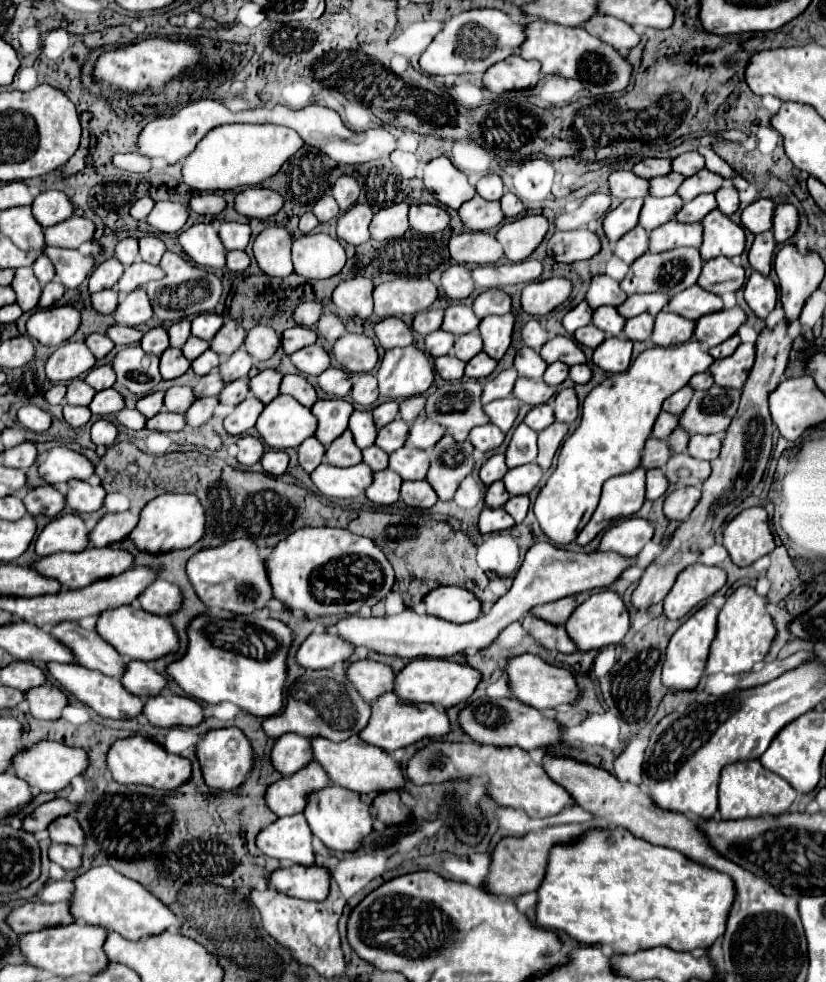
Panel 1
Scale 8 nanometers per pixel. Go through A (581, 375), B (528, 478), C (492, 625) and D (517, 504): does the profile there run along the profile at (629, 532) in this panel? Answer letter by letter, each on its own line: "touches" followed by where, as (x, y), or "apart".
A: apart
B: apart
C: touches (616, 553)
D: apart

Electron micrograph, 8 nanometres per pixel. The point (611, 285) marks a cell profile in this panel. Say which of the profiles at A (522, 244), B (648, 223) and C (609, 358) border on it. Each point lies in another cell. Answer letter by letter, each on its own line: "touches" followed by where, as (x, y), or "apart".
A: apart
B: apart
C: apart

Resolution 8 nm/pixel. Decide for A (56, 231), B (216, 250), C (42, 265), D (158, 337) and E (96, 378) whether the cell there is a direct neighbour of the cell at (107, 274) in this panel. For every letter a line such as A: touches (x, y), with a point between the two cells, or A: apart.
A: apart
B: apart
C: apart
D: apart
E: apart

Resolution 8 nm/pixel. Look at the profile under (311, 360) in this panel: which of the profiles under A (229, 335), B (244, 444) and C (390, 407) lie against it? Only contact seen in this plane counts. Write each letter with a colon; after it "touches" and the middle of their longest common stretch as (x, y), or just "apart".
A: apart
B: apart
C: apart

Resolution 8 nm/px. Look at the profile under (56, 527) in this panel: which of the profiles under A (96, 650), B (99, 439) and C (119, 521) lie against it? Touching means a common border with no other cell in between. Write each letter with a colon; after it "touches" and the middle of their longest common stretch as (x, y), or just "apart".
A: apart
B: apart
C: touches (87, 538)

